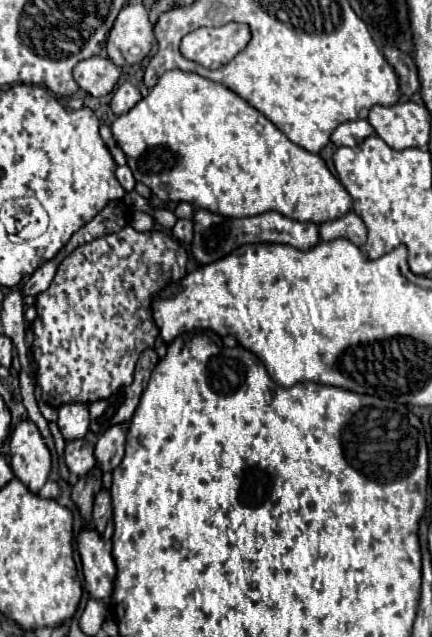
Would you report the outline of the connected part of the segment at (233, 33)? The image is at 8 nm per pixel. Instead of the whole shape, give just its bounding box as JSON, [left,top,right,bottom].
[181,22,251,68]

